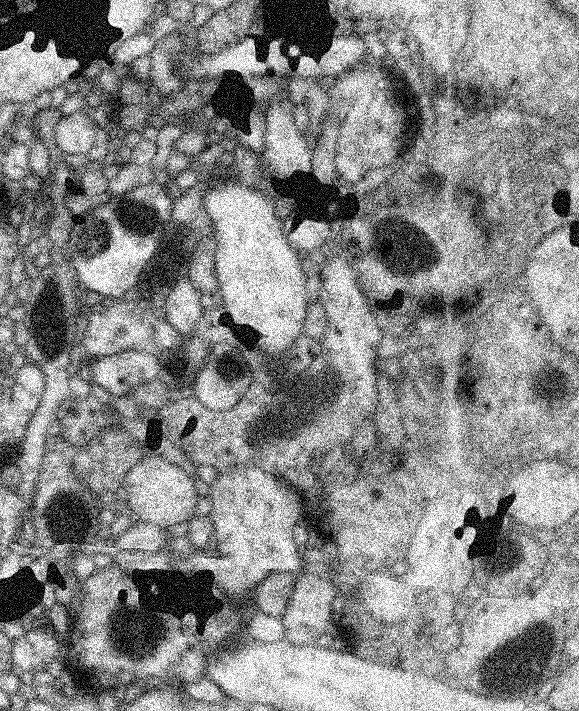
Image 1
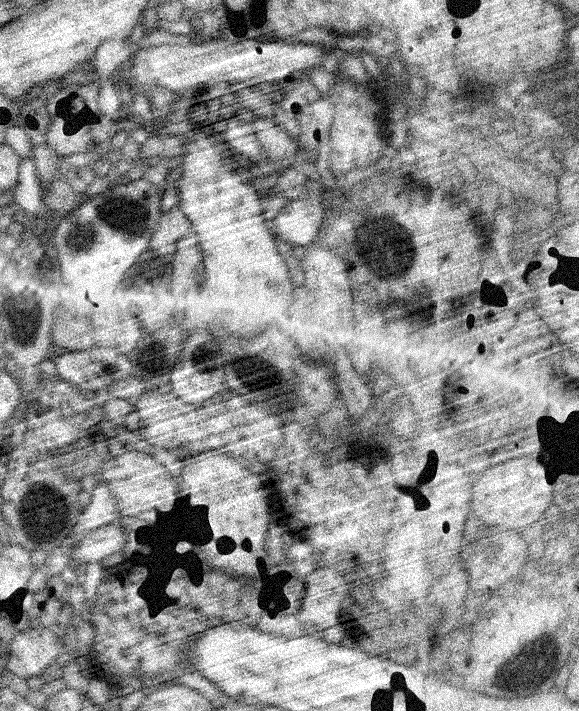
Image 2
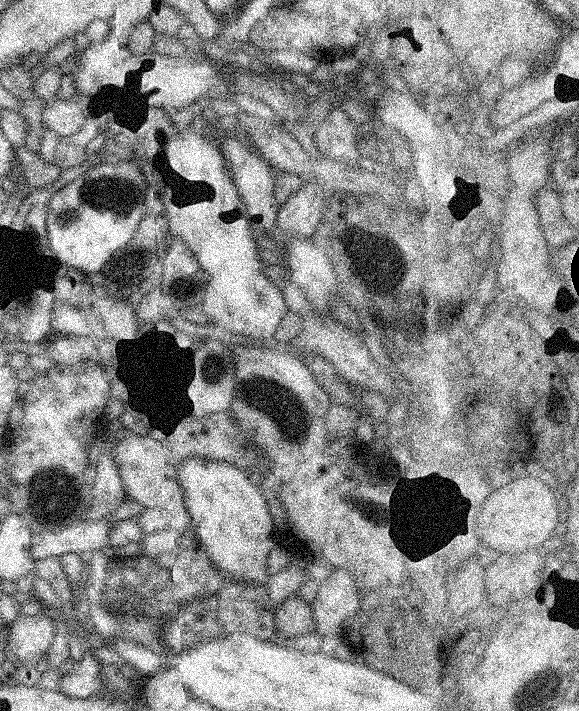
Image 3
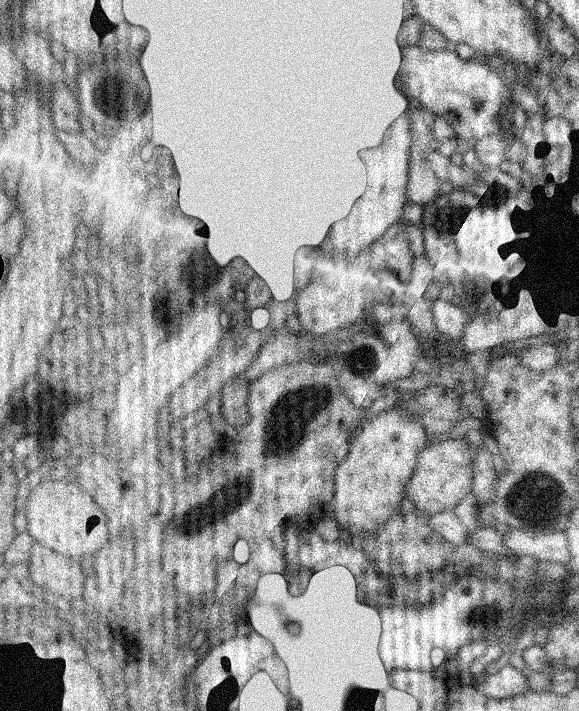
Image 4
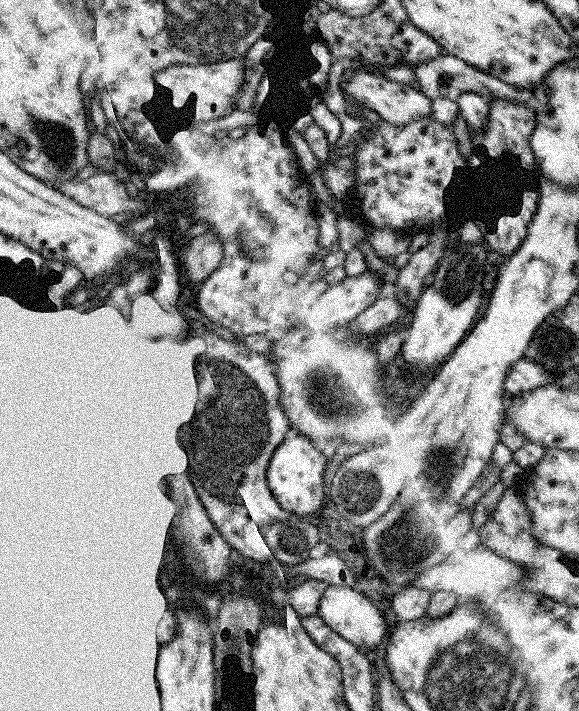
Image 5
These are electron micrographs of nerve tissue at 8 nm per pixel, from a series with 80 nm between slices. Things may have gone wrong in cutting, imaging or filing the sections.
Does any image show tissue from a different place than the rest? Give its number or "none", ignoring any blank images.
5

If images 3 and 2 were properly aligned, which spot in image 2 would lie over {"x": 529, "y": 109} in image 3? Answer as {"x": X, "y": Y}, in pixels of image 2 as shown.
{"x": 534, "y": 94}

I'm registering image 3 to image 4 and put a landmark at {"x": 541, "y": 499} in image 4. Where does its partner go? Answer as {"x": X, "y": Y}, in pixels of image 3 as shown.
{"x": 52, "y": 493}

